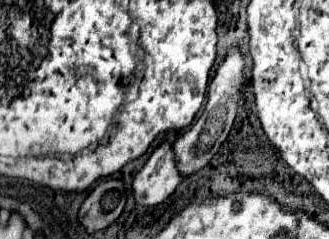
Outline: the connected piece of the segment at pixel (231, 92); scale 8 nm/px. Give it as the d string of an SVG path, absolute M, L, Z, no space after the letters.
M236 45L236 47L232 47L228 51L228 57L222 61L222 65L216 71L214 81L210 83L208 103L204 105L202 115L172 145L172 151L174 151L174 157L176 157L176 167L178 167L178 173L182 175L182 179L186 179L192 173L204 169L210 163L210 159L216 155L220 145L226 141L226 137L228 137L228 133L232 129L234 117L236 117L238 103L242 99L242 93L240 93L240 89L244 85L242 71L244 71L244 55L242 55L242 49Z

